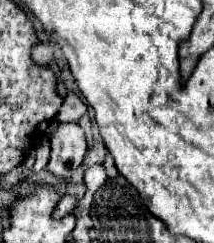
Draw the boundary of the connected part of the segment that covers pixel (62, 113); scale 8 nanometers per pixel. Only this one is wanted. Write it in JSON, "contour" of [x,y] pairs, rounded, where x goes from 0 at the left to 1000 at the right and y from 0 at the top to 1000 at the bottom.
{"contour":[[[322,383],[322,399],[294,416],[294,432],[266,465],[266,498],[369,498],[397,465],[407,465],[397,424],[360,391]]]}

